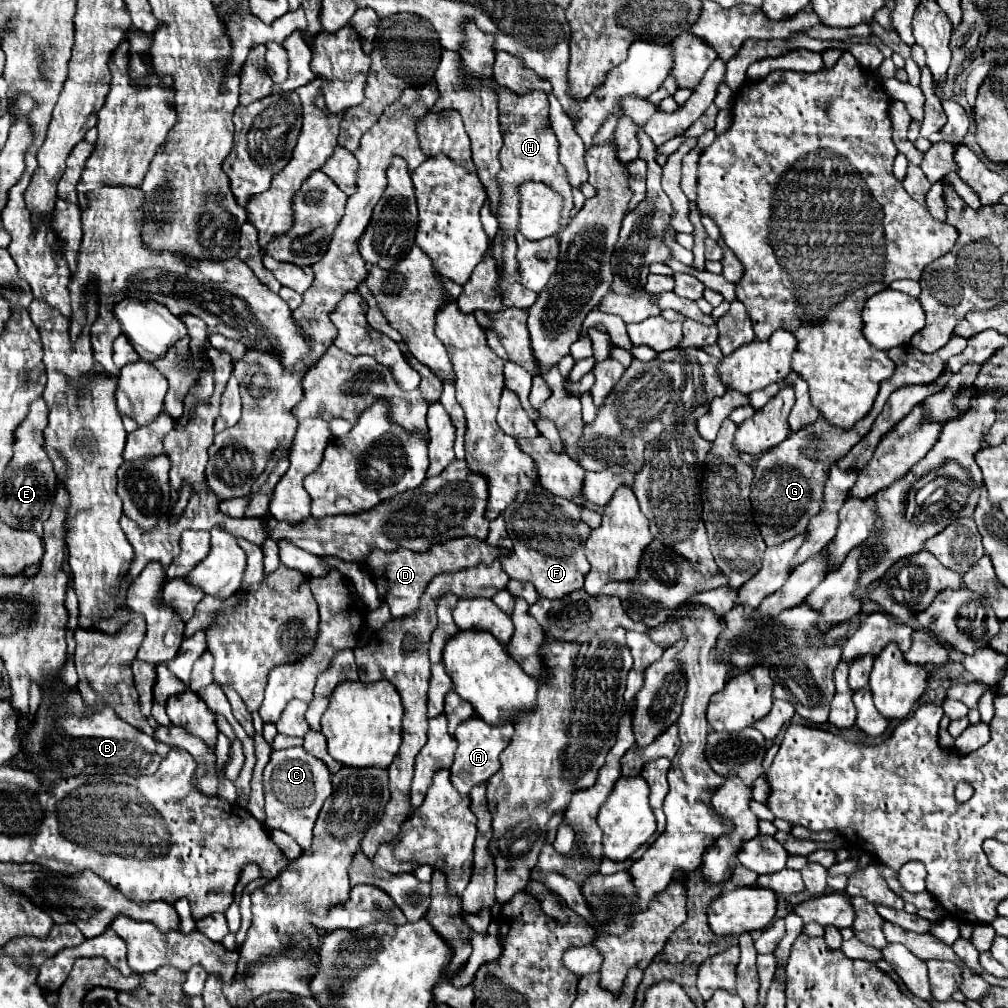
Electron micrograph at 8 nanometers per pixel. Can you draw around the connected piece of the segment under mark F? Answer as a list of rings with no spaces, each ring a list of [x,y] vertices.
[[[535,485],[531,491],[519,491],[515,501],[503,511],[507,533],[513,541],[513,551],[509,557],[501,557],[501,565],[511,579],[533,583],[537,593],[547,599],[565,597],[582,589],[590,564],[585,557],[585,541],[591,527],[581,519],[571,519],[569,515],[581,515],[581,505],[563,499],[543,485]]]

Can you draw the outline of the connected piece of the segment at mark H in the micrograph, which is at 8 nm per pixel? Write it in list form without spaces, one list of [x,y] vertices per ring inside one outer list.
[[[497,87],[499,93],[499,121],[501,121],[501,131],[505,133],[505,141],[501,147],[501,173],[497,177],[499,187],[501,187],[501,213],[499,213],[499,223],[505,233],[505,265],[503,265],[503,285],[505,287],[505,303],[515,305],[515,307],[525,307],[529,309],[537,295],[535,291],[529,291],[523,287],[517,277],[519,277],[519,263],[517,263],[517,241],[515,233],[519,231],[519,185],[525,181],[543,182],[553,189],[557,189],[565,197],[565,217],[563,225],[569,223],[569,217],[573,215],[573,195],[571,195],[571,185],[567,181],[565,167],[559,163],[559,141],[553,133],[553,127],[549,123],[549,101],[547,93],[535,91],[535,93],[509,93],[505,87]]]

